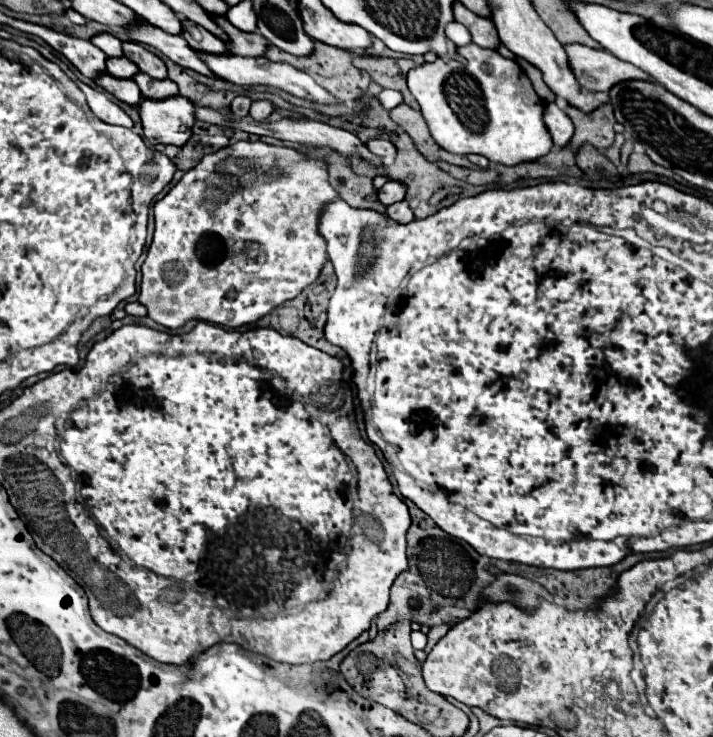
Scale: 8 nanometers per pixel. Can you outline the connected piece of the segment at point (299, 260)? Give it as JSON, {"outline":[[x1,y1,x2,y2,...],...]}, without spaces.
{"outline":[[240,140,234,146,206,154,202,162,190,168,182,180,154,204,156,230,142,264,138,300,148,308,148,316,154,322,170,330,190,320,224,324,230,328,258,322,274,308,296,298,320,276,320,270,328,262,328,252,326,238,318,232,318,220,322,210,338,198,340,192,328,182,328,162,312,158,296,148,280,148,262,140]]}

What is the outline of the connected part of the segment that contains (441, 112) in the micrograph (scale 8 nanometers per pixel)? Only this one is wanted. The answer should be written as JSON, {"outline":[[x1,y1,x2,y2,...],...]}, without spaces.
{"outline":[[472,42,468,46,456,48,456,54,462,56,466,62,454,58,436,58,434,62,424,62,408,72,408,88,420,104,432,138,452,154,480,154,486,156,490,162,506,166,514,166,518,162,534,160,548,154,554,144,544,124,544,104,540,102,540,96,536,94,524,70,514,60,504,58,498,50,480,48]]}

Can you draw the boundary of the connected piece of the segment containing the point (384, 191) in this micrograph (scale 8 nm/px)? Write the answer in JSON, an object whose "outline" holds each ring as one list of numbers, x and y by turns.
{"outline":[[388,180,382,188,380,188,380,192,378,192,378,196,380,196,380,202,382,204,386,204,386,206,390,206,390,204,394,204,394,202,398,202,398,200,402,200,404,196,406,196,406,184,404,182,394,182,394,180]]}

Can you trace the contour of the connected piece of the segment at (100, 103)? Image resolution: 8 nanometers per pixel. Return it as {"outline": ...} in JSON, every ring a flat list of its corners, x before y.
{"outline":[[80,84,80,88,86,92,88,106,92,108,92,112,98,118,102,118,108,124,116,124,116,126,126,126,126,128,134,126,132,118,122,110,122,106,118,106,114,100,110,100,104,92,100,92,88,84]]}

